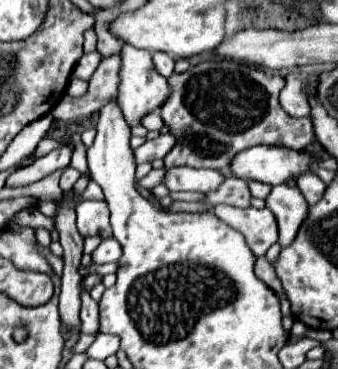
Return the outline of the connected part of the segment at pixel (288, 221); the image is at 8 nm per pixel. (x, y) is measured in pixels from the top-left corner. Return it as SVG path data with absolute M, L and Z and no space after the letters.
M276 185L266 197L266 207L274 213L280 239L278 243L282 247L290 245L296 237L296 231L300 229L302 221L308 215L308 203L302 197L302 193L296 187L290 185Z

